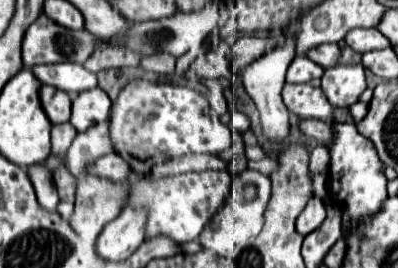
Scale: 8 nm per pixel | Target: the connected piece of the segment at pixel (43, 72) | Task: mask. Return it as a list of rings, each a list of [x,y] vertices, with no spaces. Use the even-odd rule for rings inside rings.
[[[71,61],[55,65],[37,65],[33,73],[35,77],[39,77],[41,83],[53,85],[55,89],[61,89],[71,95],[97,87],[97,75],[85,69],[83,65]]]

